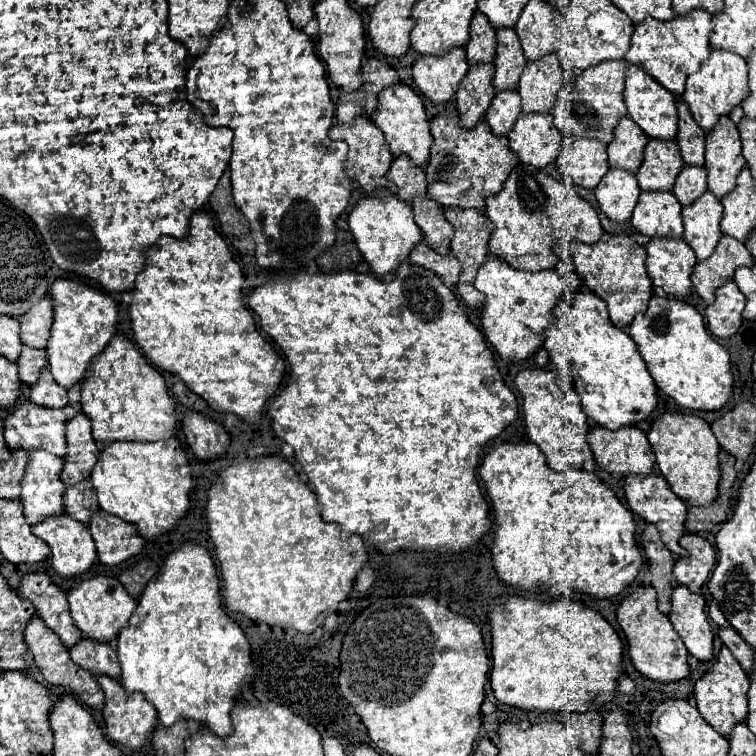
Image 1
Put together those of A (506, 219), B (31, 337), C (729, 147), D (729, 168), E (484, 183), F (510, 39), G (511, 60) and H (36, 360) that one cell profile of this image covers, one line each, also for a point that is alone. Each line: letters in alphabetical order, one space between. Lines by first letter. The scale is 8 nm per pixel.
A
B
C D
E
F G
H

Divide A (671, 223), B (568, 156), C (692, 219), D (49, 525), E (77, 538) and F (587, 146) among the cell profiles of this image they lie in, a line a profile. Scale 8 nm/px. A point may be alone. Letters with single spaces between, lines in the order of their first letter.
A
B F
C
D E

